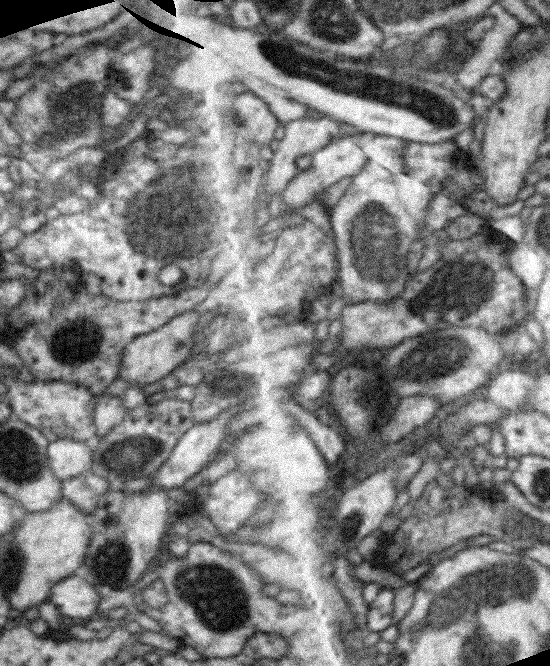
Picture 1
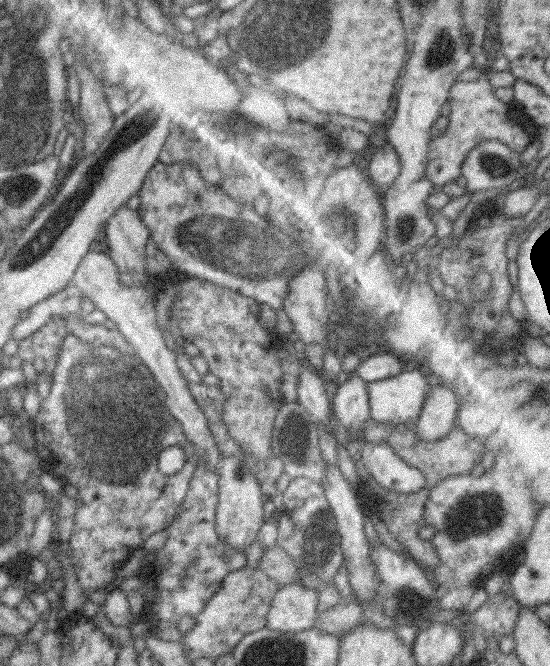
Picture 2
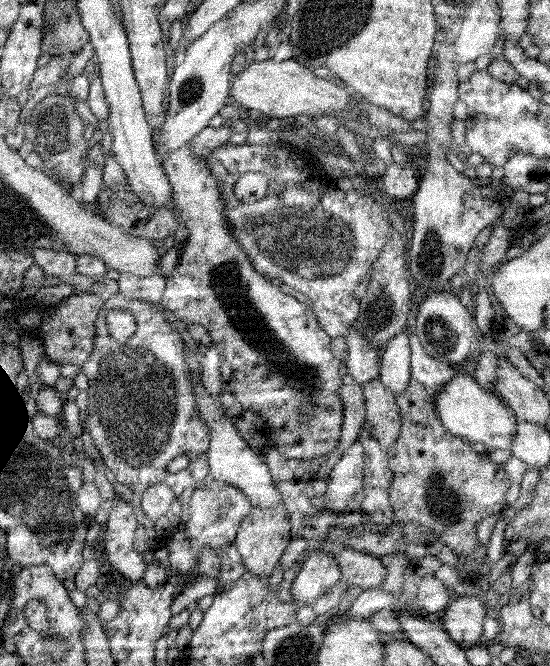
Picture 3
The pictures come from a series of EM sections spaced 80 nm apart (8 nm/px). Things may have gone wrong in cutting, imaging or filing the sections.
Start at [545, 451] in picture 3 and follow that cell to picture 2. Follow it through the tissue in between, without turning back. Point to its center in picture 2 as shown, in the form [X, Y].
[481, 420]

